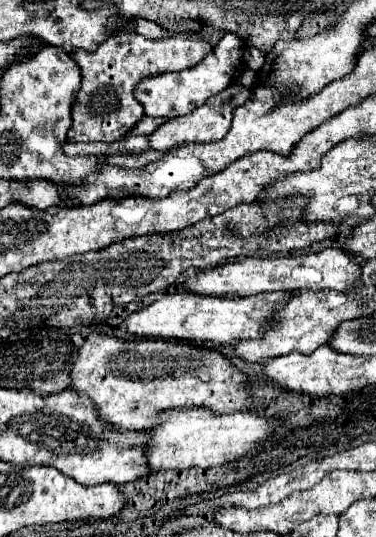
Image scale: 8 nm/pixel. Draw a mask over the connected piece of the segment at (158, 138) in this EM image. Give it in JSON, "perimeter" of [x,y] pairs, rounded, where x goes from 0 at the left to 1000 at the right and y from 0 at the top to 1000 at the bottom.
{"perimeter":[[[617,155],[606,158],[590,173],[580,173],[574,181],[564,181],[553,192],[521,199],[511,210],[484,214],[484,218],[463,218],[447,222],[436,233],[426,233],[399,255],[404,255],[404,277],[415,281],[447,281],[463,270],[479,266],[511,266],[511,263],[585,263],[606,244],[612,244],[612,229],[617,229],[617,210],[633,196],[649,196],[660,184],[670,184],[670,166],[649,162],[638,155]]]}

